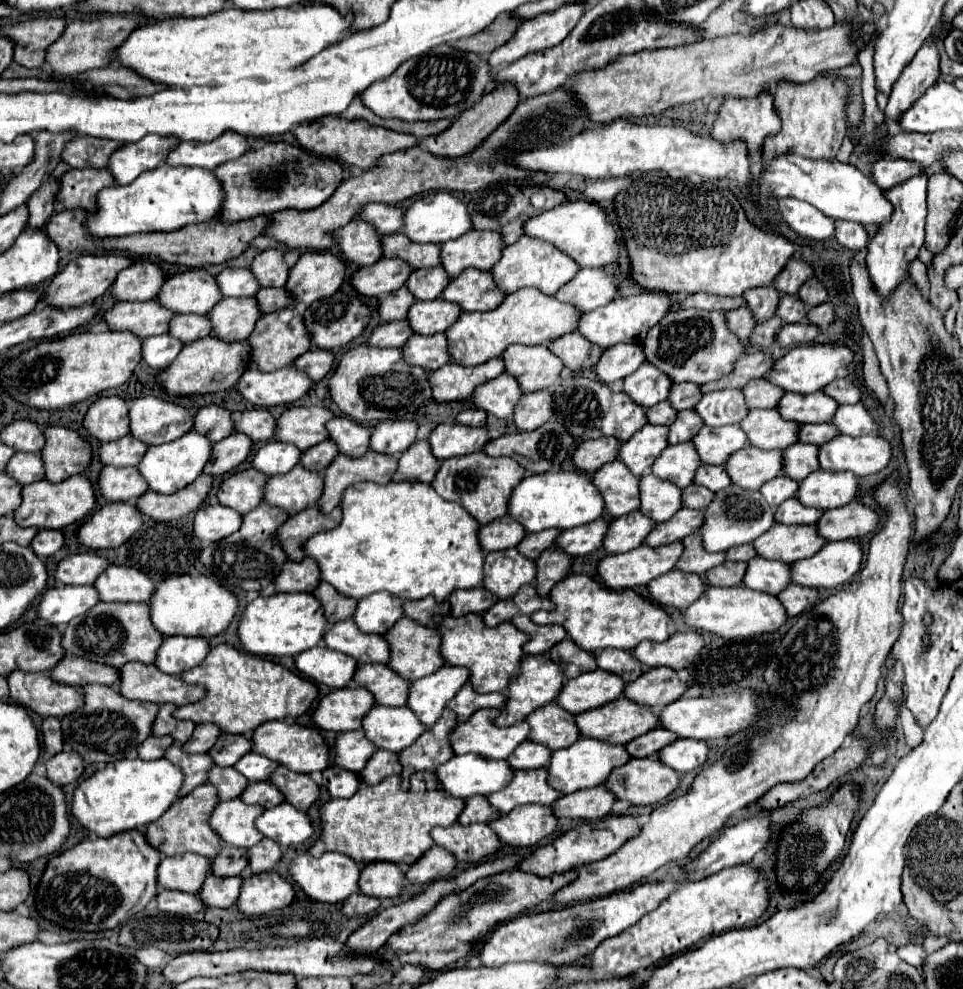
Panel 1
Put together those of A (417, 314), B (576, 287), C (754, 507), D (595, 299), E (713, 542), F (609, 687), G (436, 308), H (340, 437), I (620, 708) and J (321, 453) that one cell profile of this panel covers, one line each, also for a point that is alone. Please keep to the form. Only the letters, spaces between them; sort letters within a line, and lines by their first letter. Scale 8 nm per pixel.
A G
B D
C E
F
H
I
J

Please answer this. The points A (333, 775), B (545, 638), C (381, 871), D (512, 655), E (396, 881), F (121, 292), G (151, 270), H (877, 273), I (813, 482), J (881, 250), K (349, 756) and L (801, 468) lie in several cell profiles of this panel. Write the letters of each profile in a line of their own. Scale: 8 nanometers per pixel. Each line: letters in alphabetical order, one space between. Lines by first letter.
A
B
C E
D
F G
H J
I
K
L

